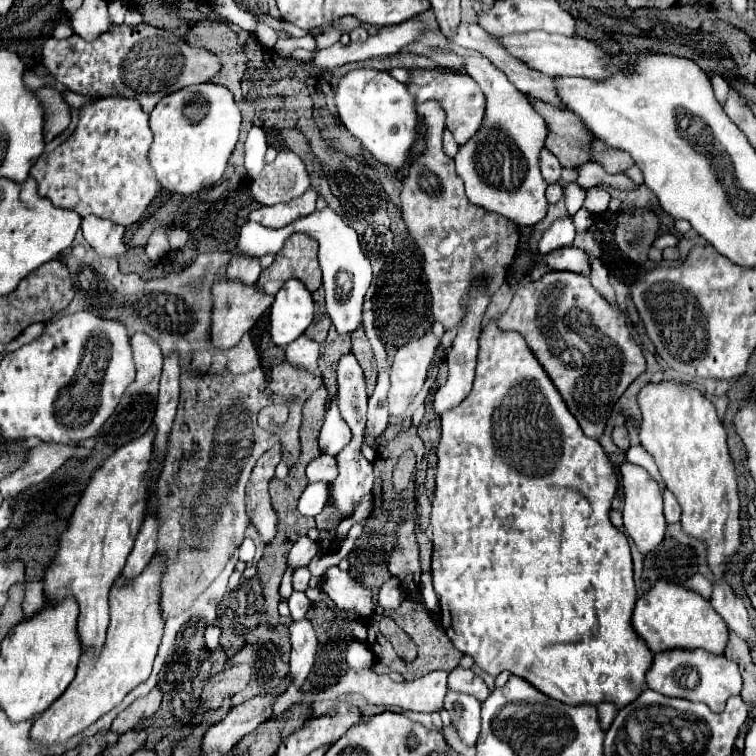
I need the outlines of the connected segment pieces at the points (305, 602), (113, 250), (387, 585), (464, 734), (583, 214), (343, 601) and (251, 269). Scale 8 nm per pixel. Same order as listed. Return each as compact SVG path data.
M293 591L289 601L291 601L291 617L293 619L305 619L307 609L309 609L309 599L305 597L305 593Z
M89 215L81 223L81 231L85 241L105 259L119 260L129 251L123 243L124 227L122 225L115 225L107 219Z
M392 576L379 589L379 605L383 609L397 609L403 601L403 591L401 591L401 583L397 577Z
M449 691L445 695L445 709L449 711L451 723L457 729L461 741L467 747L475 747L481 731L481 717L479 717L481 703L471 695Z
M579 209L575 215L573 215L573 221L575 221L575 227L577 231L587 231L591 227L591 213L587 209Z
M329 567L321 577L321 589L335 601L341 609L353 609L359 617L373 615L373 601L369 589L365 589L357 579L339 571L339 567Z
M237 255L227 269L227 279L241 281L243 285L255 285L259 279L259 273L261 273L259 259Z

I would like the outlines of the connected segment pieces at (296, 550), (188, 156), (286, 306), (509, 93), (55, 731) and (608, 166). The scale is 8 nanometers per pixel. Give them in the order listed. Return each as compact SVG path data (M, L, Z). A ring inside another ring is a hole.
M299 537L297 543L289 551L289 567L297 569L307 565L313 557L317 555L317 543L311 541L309 537Z
M201 83L163 97L151 113L153 145L147 155L161 187L179 195L193 195L215 185L221 177L209 175L223 175L239 137L239 123L241 113L233 95L221 85Z
M297 279L285 281L277 291L271 309L271 341L279 347L287 347L295 341L313 321L313 299L305 285Z
M483 55L467 57L463 71L477 81L487 99L485 121L479 133L459 147L455 155L457 173L465 181L471 203L499 213L517 225L535 225L547 215L547 181L539 173L539 151L547 137L543 117L529 105L527 97Z
M153 559L137 579L129 581L129 585L121 583L121 579L115 581L109 593L109 627L101 655L97 661L91 661L91 655L87 653L81 655L77 675L69 689L49 707L49 713L35 719L29 733L31 743L53 745L69 741L73 735L93 725L101 715L115 709L129 691L147 681L163 635L163 619L157 599L163 571L163 561Z
M593 141L587 149L589 149L591 159L593 159L597 165L601 165L607 173L621 173L621 171L633 167L633 159L631 159L625 151L605 149L599 141Z

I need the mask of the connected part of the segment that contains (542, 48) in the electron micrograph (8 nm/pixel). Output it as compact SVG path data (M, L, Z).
M525 33L525 35L509 35L501 37L503 47L517 59L525 61L531 69L543 73L543 75L571 75L571 77L589 77L589 79L603 79L603 59L609 55L607 51L599 49L591 41L583 37L565 37L565 35L553 35L553 33Z

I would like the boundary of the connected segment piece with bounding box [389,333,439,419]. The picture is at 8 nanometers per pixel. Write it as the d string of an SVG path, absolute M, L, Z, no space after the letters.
M429 333L423 339L409 341L399 347L391 365L391 389L389 389L389 413L401 417L409 403L415 399L427 379L429 365L433 361L439 339Z

